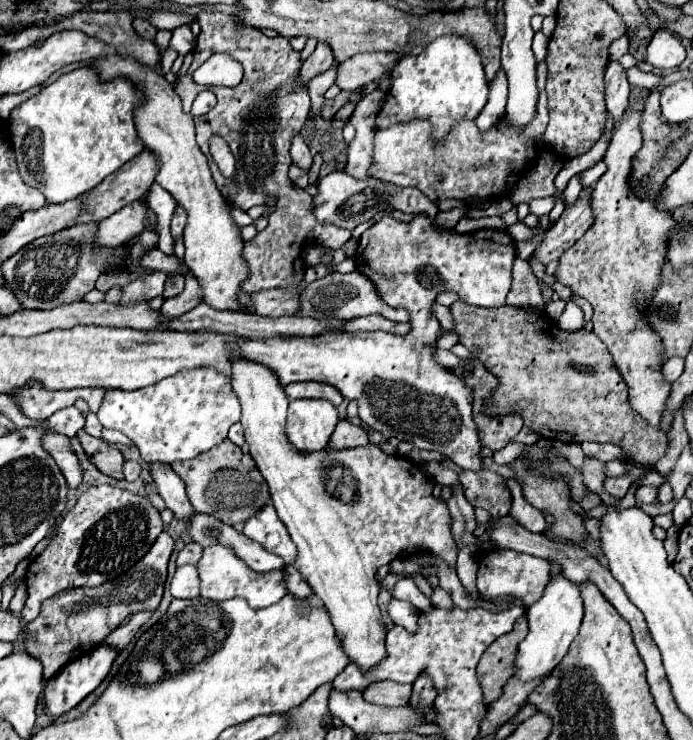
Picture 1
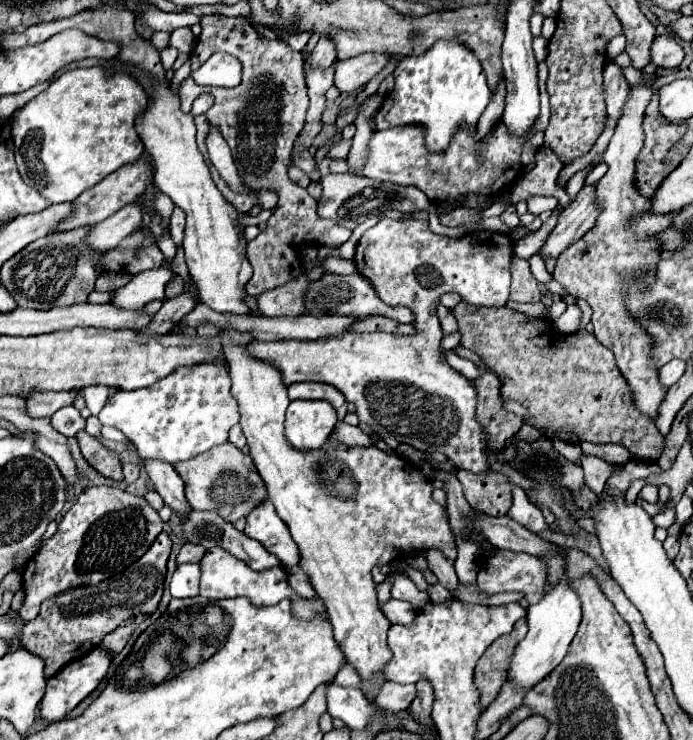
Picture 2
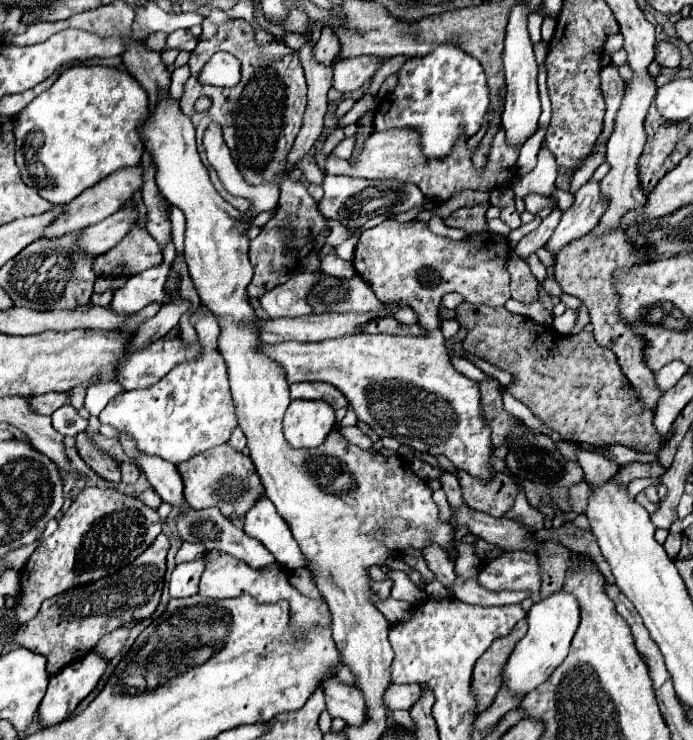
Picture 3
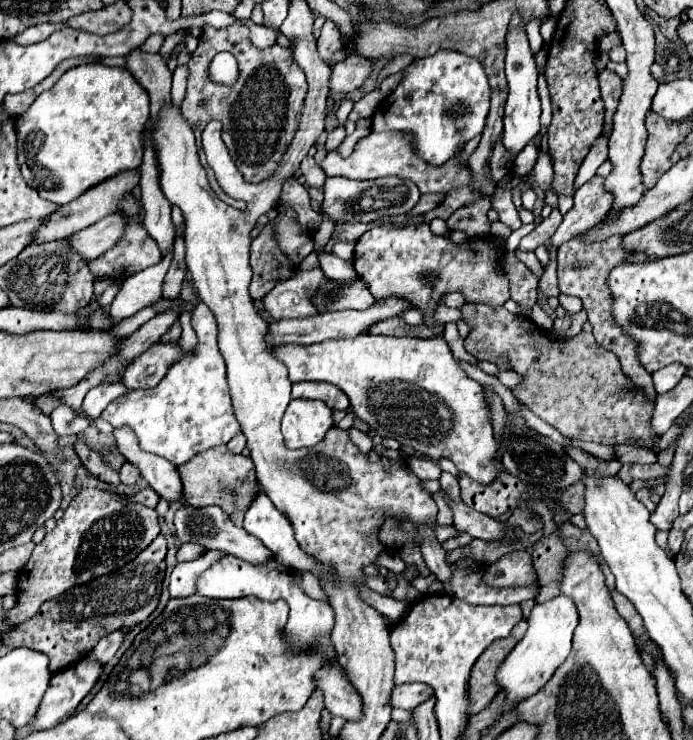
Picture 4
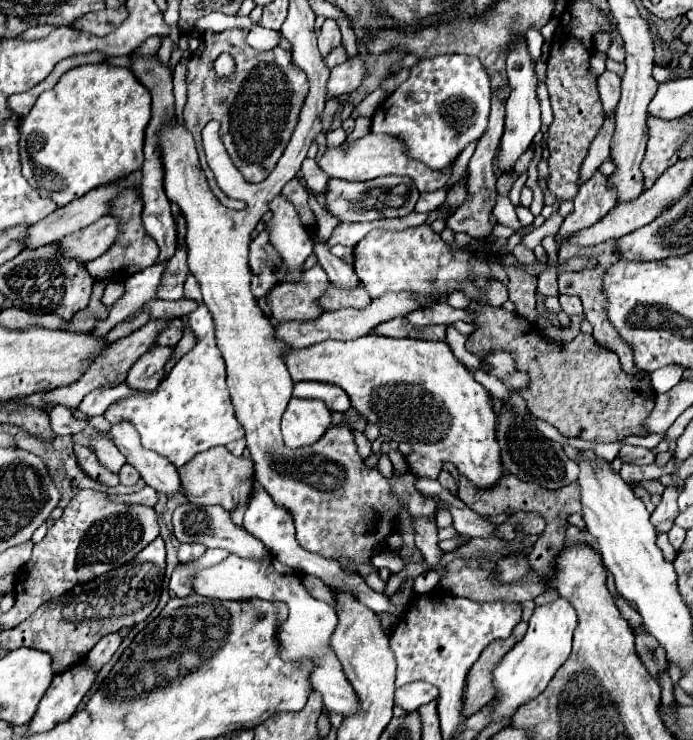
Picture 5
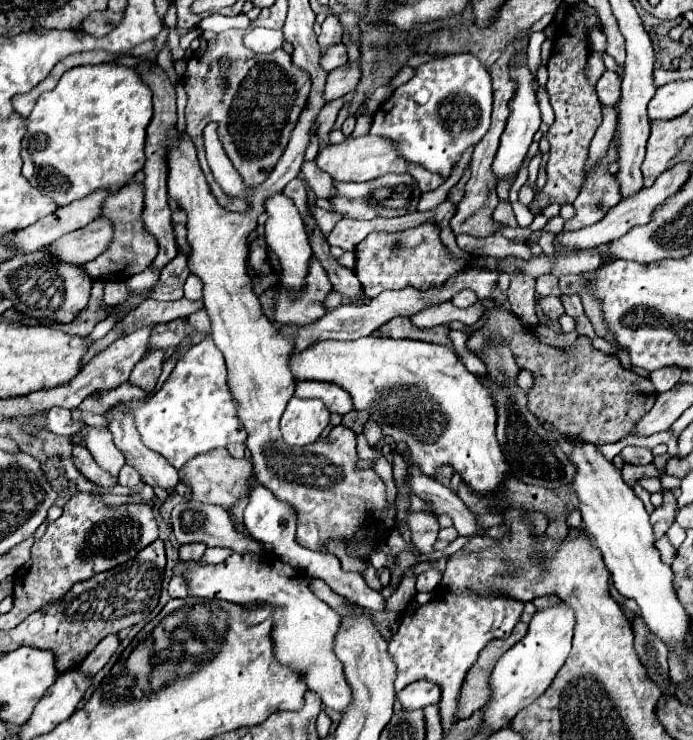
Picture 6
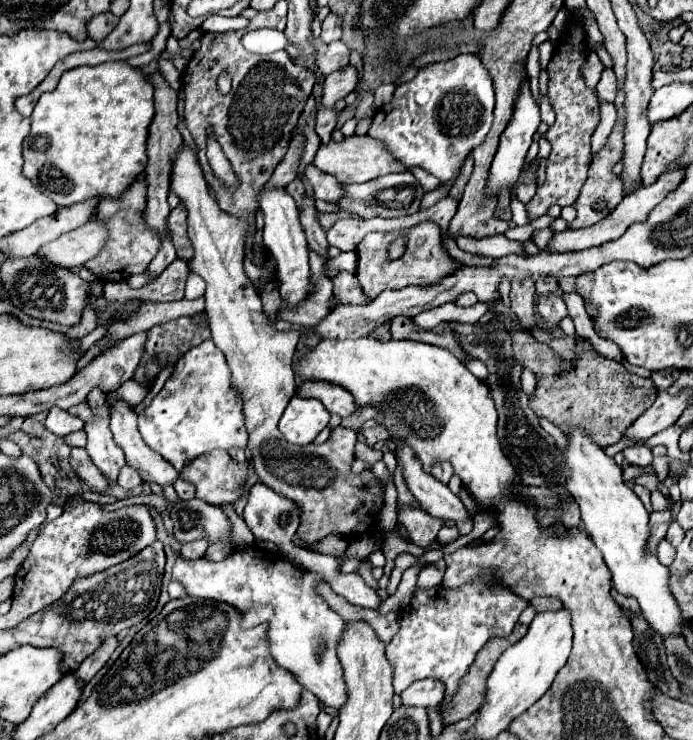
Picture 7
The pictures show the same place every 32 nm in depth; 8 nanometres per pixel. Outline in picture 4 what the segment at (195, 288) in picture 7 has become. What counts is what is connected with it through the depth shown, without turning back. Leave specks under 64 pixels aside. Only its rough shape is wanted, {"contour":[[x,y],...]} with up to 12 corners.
{"contour":[[192,312],[196,348],[156,388],[102,418],[182,466],[240,434],[216,320]]}

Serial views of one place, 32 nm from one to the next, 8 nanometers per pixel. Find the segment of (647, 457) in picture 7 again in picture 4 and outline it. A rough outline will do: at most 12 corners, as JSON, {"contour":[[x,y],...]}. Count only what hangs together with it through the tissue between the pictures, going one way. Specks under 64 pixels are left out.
{"contour":[[618,446],[616,458],[636,464],[656,462],[656,454],[642,446]]}

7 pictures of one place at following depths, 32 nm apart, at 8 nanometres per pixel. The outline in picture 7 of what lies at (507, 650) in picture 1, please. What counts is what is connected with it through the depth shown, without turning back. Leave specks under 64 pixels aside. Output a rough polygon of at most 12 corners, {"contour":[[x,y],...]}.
{"contour":[[524,624],[508,638],[492,638],[460,678],[442,724],[468,718],[482,704],[486,678],[500,654],[520,640]]}

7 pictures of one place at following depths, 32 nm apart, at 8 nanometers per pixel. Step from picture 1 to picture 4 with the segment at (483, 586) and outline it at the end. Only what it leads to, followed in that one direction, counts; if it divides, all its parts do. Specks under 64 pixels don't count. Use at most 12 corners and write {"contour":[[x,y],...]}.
{"contour":[[512,552],[486,568],[494,588],[536,580],[528,552]]}

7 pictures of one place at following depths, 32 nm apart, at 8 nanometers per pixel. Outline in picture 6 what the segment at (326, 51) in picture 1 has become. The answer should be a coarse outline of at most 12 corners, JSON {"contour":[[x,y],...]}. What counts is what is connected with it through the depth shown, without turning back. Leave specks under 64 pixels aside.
{"contour":[[336,16],[322,22],[318,44],[328,48],[342,40],[342,24]]}

